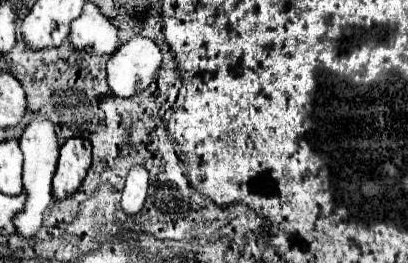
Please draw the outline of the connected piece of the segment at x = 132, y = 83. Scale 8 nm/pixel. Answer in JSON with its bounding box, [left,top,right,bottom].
[107,37,161,97]

